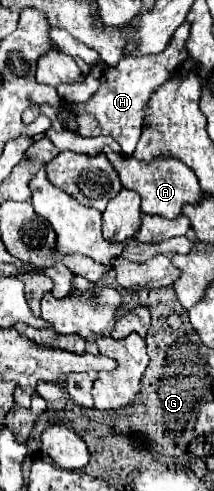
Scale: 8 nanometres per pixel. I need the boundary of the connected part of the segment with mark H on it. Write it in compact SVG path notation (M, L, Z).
M184 22L172 36L168 48L160 54L146 56L126 56L118 62L116 68L106 68L106 82L100 84L98 92L88 100L84 112L72 112L70 130L82 136L112 136L122 146L124 154L132 154L142 134L142 122L146 116L146 108L150 104L152 94L182 66L188 58L186 40L190 36L190 24Z

